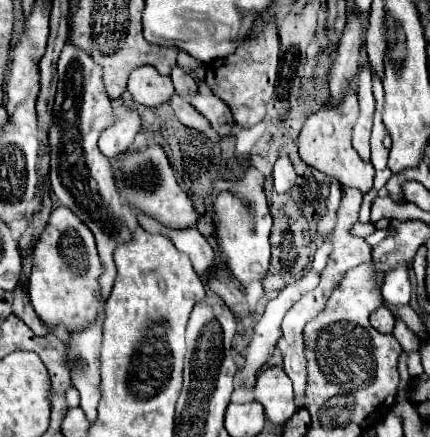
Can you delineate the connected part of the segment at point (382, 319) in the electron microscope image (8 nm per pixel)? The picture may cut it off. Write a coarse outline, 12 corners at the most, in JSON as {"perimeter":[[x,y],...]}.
{"perimeter":[[379,307],[369,317],[379,333],[391,333],[395,317],[387,307]]}

